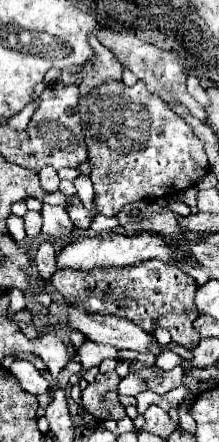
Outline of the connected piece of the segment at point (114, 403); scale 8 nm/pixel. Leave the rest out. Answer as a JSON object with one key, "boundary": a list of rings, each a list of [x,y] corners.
{"boundary":[[[116,372],[98,374],[96,382],[88,384],[82,392],[84,410],[96,420],[122,420],[126,416],[124,406],[118,402],[118,386],[120,378]]]}

